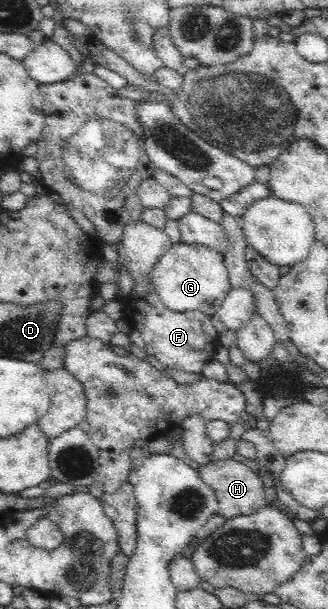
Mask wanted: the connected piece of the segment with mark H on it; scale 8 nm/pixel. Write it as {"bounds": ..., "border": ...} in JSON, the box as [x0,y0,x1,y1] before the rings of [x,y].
{"bounds":[197,457,268,520],"border":[[[217,457],[209,465],[200,466],[197,473],[203,483],[213,490],[219,504],[217,513],[227,520],[237,515],[252,515],[268,505],[260,473],[253,473],[246,465],[234,459]]]}

